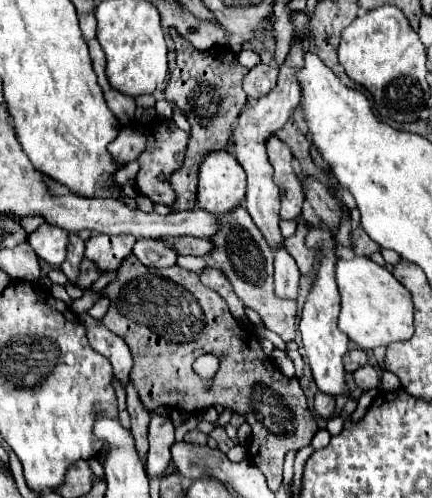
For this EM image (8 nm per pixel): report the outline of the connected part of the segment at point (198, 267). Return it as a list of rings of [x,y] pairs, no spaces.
[[[178,257],[178,265],[182,267],[182,269],[190,269],[190,271],[194,271],[194,273],[202,273],[206,267],[208,267],[208,263],[206,263],[206,259],[202,259],[202,257]]]

